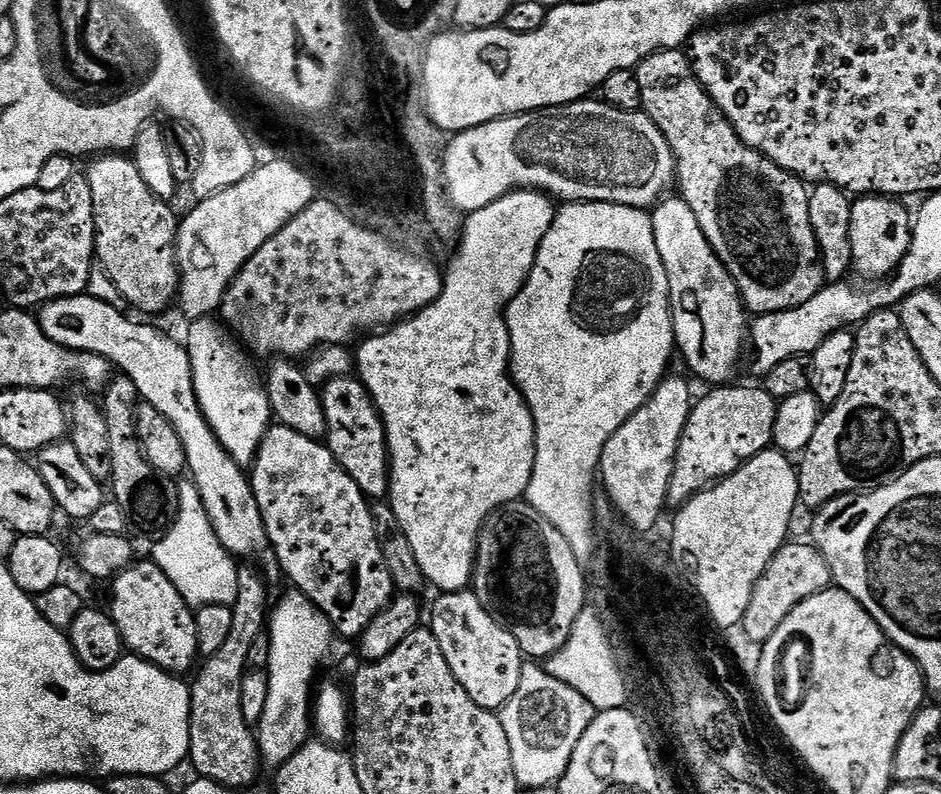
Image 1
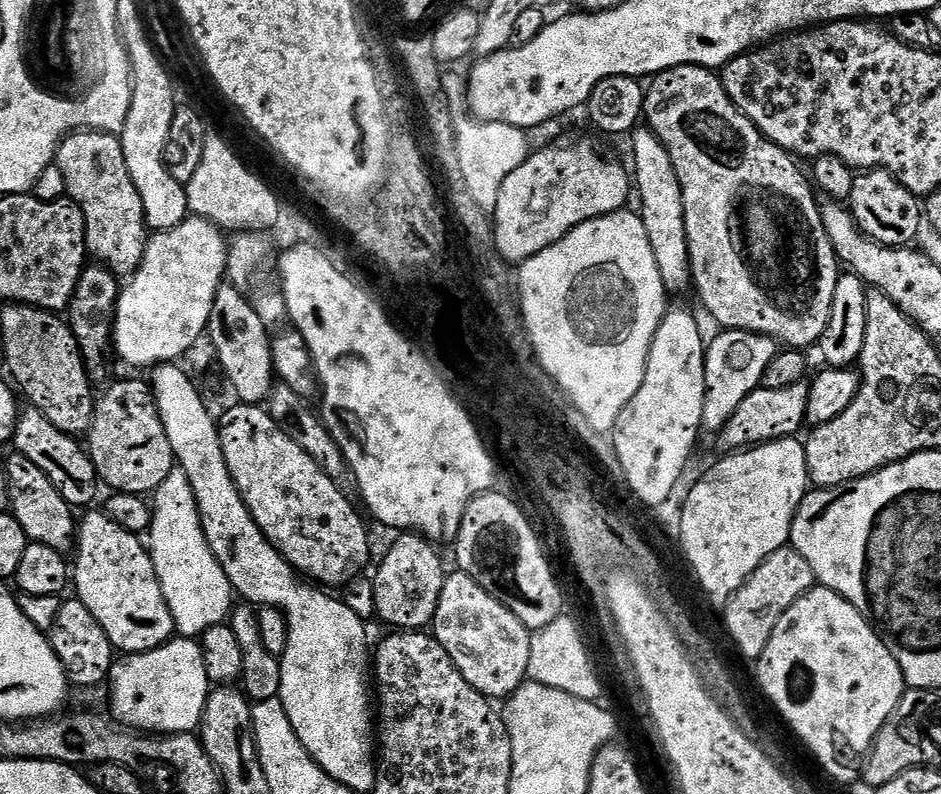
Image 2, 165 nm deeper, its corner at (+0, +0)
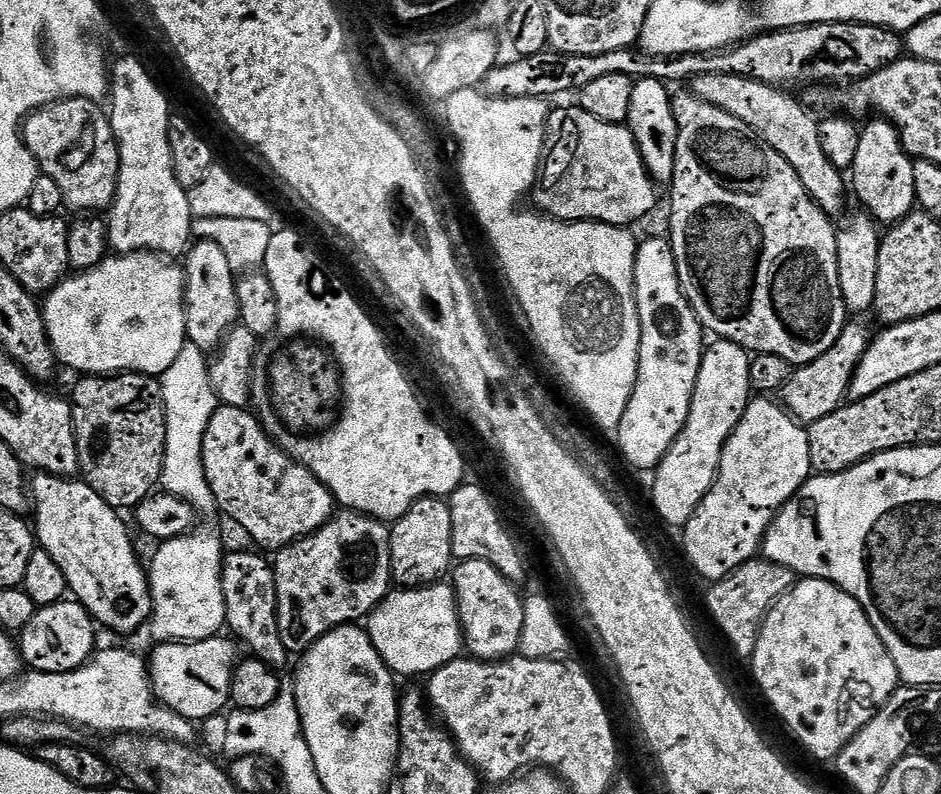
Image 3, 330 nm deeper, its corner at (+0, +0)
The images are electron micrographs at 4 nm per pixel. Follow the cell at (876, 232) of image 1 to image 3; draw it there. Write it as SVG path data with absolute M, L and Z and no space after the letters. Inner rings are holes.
M883 118L872 119L867 121L868 125L863 125L860 133L858 155L854 157L850 169L850 188L851 191L852 188L856 191L856 196L860 199L859 207L867 212L877 225L891 226L899 222L902 217L909 216L917 207L916 195L914 194L914 160L902 146L900 132L897 128Z

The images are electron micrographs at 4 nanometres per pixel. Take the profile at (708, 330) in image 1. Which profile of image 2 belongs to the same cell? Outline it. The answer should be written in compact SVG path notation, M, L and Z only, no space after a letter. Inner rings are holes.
M637 127L631 133L631 140L634 188L635 191L636 188L640 191L638 215L646 226L646 238L650 238L650 250L654 250L654 258L658 262L662 282L669 293L689 291L692 275L688 269L684 203L678 174L674 174L674 162L670 162L670 154L666 150L666 146L662 146L662 142L653 134L651 128ZM634 167L636 167L636 172Z

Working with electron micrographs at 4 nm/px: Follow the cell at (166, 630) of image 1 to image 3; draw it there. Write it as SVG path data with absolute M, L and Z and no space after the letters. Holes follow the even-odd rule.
M47 474L33 475L30 480L30 504L36 508L34 535L39 547L54 562L58 562L62 574L66 574L69 593L81 604L96 621L97 625L113 628L116 632L136 632L152 619L152 591L148 585L145 565L140 565L132 536L124 525L117 509L111 508L89 484L80 478L65 478Z

